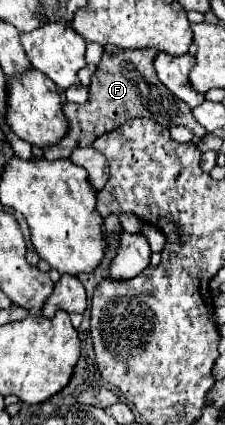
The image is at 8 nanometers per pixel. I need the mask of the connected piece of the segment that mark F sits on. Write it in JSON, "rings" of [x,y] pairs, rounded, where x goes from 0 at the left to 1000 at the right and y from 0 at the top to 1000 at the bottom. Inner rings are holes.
{"rings":[[[462,111],[453,144],[409,176],[400,195],[400,238],[382,247],[293,247],[284,271],[311,280],[311,308],[302,318],[213,351],[196,351],[196,369],[213,379],[249,374],[302,374],[329,346],[382,346],[409,341],[418,327],[444,318],[471,318],[524,299],[542,299],[560,285],[596,275],[658,275],[711,289],[720,299],[773,299],[809,294],[836,299],[871,322],[907,322],[916,308],[871,289],[853,256],[809,242],[791,228],[773,228],[693,181],[684,167],[684,139],[693,139],[684,111],[667,115],[613,115],[613,120],[542,120],[524,111]]]}

